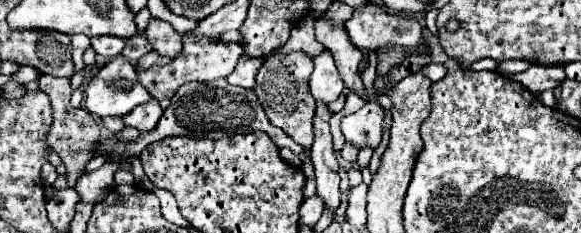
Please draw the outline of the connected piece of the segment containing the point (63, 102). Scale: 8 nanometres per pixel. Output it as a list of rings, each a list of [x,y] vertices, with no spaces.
[[[40,75],[40,89],[50,97],[52,109],[54,109],[54,125],[48,133],[48,145],[60,155],[64,167],[66,167],[66,181],[68,187],[74,187],[78,177],[86,171],[88,161],[96,155],[98,151],[98,141],[100,141],[100,129],[92,115],[86,109],[74,109],[70,105],[70,79],[66,77],[52,77],[52,75]]]

